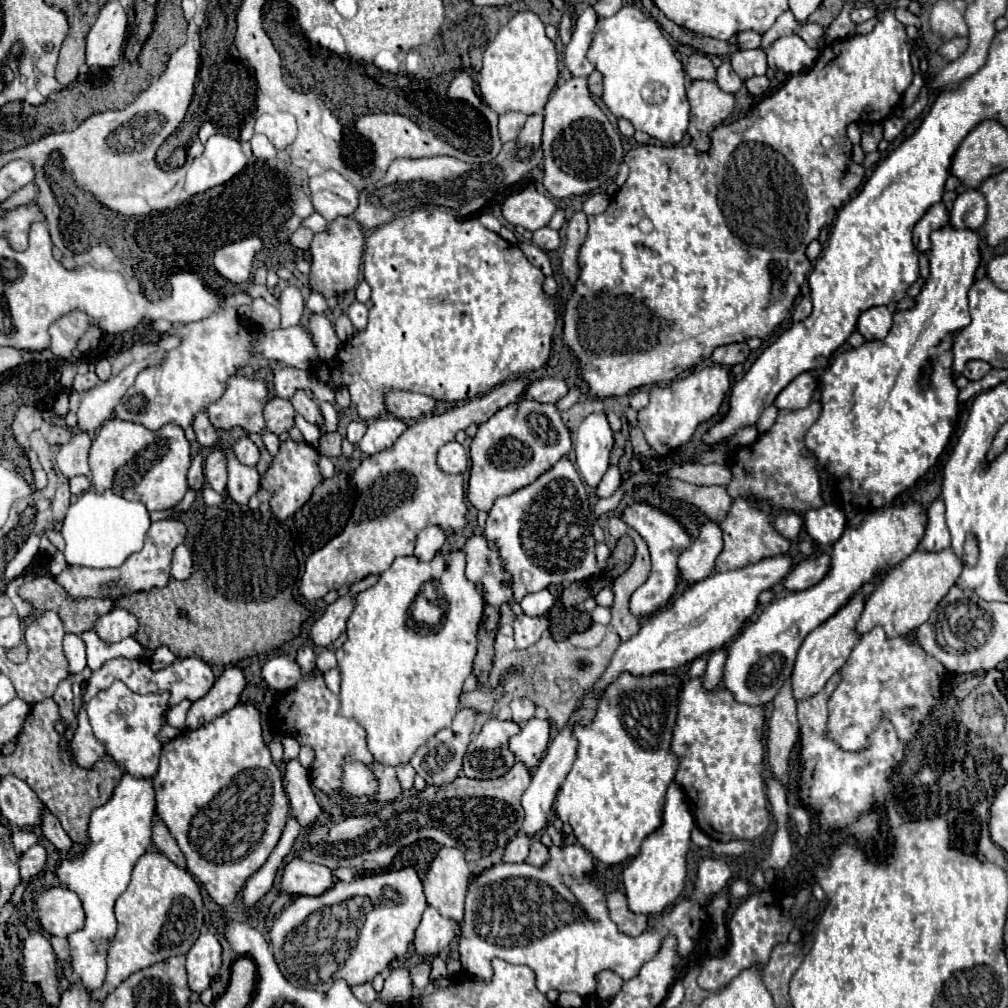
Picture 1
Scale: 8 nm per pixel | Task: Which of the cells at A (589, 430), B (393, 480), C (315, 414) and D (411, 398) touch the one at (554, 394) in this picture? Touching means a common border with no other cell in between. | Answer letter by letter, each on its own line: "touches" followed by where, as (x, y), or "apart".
A: apart
B: touches (527, 388)
C: apart
D: apart

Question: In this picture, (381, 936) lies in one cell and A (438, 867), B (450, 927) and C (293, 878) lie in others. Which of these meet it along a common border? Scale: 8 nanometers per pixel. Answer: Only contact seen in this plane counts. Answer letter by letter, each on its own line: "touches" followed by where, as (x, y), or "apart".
A: touches (423, 892)
B: touches (418, 926)
C: touches (316, 895)

